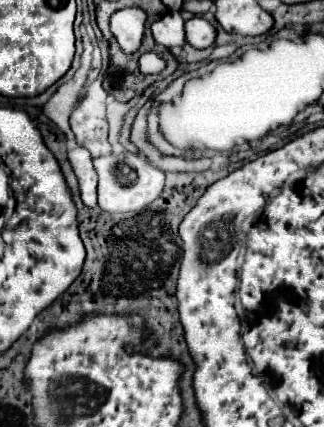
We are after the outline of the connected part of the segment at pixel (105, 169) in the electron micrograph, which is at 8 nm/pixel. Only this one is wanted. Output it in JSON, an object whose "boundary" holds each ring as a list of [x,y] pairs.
{"boundary":[[[132,152],[100,156],[94,160],[94,168],[100,176],[98,206],[104,212],[140,212],[148,202],[154,202],[164,188],[164,172]]]}

